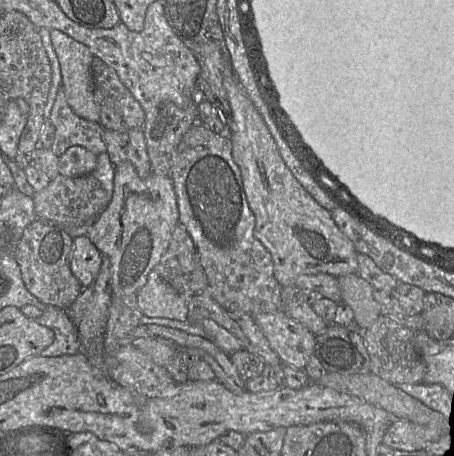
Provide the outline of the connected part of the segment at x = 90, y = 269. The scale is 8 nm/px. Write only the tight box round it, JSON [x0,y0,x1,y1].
[70,235,103,288]

